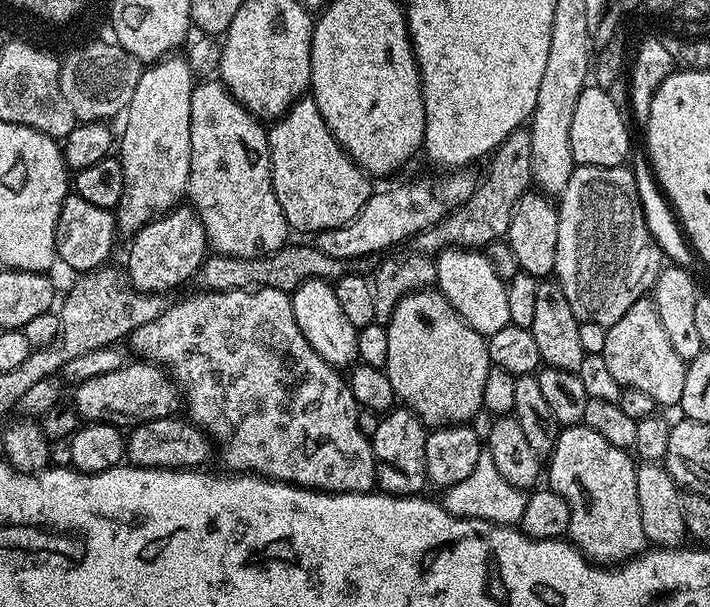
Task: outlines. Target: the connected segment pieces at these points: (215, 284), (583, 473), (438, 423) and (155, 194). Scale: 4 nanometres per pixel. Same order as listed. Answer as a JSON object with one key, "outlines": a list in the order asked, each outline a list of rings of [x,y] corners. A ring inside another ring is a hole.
{"outlines":[[[[289,243],[269,256],[255,256],[247,260],[241,256],[221,256],[212,254],[205,259],[198,273],[199,287],[210,292],[243,292],[258,288],[273,288],[286,293],[293,293],[299,284],[305,284],[308,280],[321,278],[339,278],[345,275],[345,261],[338,258],[330,258],[322,254],[311,243]]],[[[583,426],[559,429],[546,464],[546,484],[570,506],[567,539],[594,564],[627,564],[645,551],[648,539],[642,534],[642,513],[638,511],[637,467],[637,461],[625,449],[610,446],[594,430]]],[[[421,290],[403,296],[398,306],[394,306],[386,327],[386,362],[383,370],[390,378],[390,386],[394,386],[397,401],[410,409],[429,430],[467,425],[484,408],[483,390],[487,375],[494,367],[486,337],[460,319],[439,290]]],[[[169,54],[141,71],[138,90],[134,90],[134,98],[123,117],[124,133],[118,136],[124,193],[114,215],[121,233],[139,232],[144,225],[172,211],[185,199],[190,178],[190,98],[193,87],[192,71],[187,59],[180,54]]]]}

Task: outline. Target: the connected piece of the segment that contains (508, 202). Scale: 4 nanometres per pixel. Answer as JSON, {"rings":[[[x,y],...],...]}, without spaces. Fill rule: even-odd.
{"rings":[[[527,127],[516,128],[496,147],[487,161],[488,169],[485,170],[484,177],[479,177],[470,199],[449,212],[439,224],[415,237],[415,247],[421,253],[439,254],[445,248],[455,247],[484,250],[495,240],[507,237],[510,218],[514,218],[514,206],[518,206],[518,198],[522,198],[522,194],[533,187],[530,136],[531,131]]]}

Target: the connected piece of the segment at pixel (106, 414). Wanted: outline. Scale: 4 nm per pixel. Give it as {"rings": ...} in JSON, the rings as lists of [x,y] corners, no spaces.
{"rings":[[[132,362],[125,363],[123,368],[118,370],[110,370],[110,374],[98,374],[98,378],[90,378],[86,382],[75,385],[74,392],[76,392],[76,400],[74,399],[74,407],[76,413],[80,415],[81,421],[90,424],[115,424],[117,428],[121,430],[131,430],[136,427],[137,424],[145,424],[146,422],[154,422],[158,418],[166,418],[167,416],[173,415],[177,411],[176,407],[181,407],[182,397],[172,379],[168,375],[165,369],[161,368],[160,365],[151,362],[139,362],[140,364],[132,364]]]}

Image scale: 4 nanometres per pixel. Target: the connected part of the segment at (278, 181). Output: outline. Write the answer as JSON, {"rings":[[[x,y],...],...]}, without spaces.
{"rings":[[[311,98],[295,100],[288,111],[267,129],[267,134],[274,194],[278,194],[278,206],[282,206],[282,214],[286,214],[286,222],[293,233],[315,234],[346,226],[372,197],[373,181],[348,157],[334,134],[330,134],[326,122],[322,122],[322,114],[318,114],[318,106]]]}

